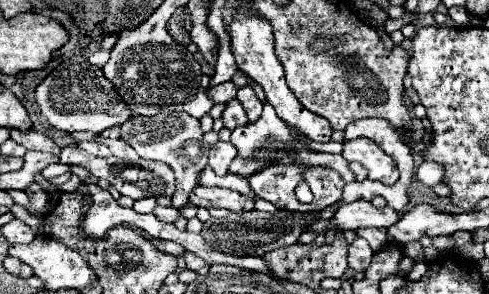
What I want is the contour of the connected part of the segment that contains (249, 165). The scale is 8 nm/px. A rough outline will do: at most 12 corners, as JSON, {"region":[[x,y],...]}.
{"region":[[264,103],[258,121],[232,131],[228,173],[250,177],[270,161],[330,167],[346,183],[342,155],[312,151]]}

